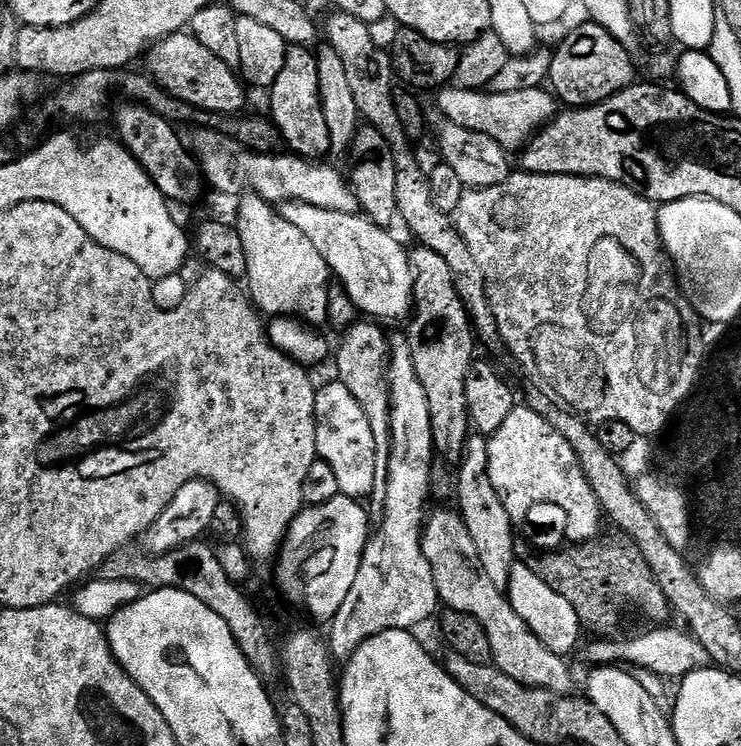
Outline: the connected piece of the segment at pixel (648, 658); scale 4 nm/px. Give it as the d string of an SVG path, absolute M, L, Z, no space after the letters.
M658 626L649 629L648 633L630 638L628 640L620 640L621 638L598 638L591 641L592 644L585 643L581 645L574 654L574 659L580 666L585 668L593 667L609 667L621 664L634 664L658 676L666 678L681 679L687 676L696 668L703 668L709 662L709 655L703 649L702 644L691 636L691 633L676 628L668 628L669 626Z

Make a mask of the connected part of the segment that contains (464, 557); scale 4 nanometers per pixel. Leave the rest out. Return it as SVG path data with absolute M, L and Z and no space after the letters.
M436 510L436 513L429 515L424 521L424 527L420 533L420 545L422 554L426 562L430 564L430 570L434 576L434 586L440 595L441 605L445 609L470 614L478 626L486 632L486 638L490 640L490 650L492 651L491 663L502 674L514 678L514 682L522 682L531 688L545 688L550 692L571 693L572 672L568 669L568 660L559 656L540 641L530 629L518 618L507 595L482 570L482 562L478 562L478 550L474 550L474 540L470 538L470 532L466 530L466 522L461 518L456 510Z

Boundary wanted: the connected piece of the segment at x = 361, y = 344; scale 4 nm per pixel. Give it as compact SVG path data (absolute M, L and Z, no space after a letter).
M353 322L343 329L344 337L340 340L340 349L335 349L336 372L339 383L354 394L358 400L358 406L362 408L372 431L376 443L376 473L370 497L370 508L373 513L380 514L384 511L384 499L386 498L386 482L388 481L388 422L392 399L390 398L390 386L388 385L388 361L390 359L390 340L384 337L384 332L376 322L360 324Z

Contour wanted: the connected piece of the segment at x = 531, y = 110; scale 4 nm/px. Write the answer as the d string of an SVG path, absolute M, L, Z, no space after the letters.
M448 86L437 96L440 97L437 98L436 104L447 123L457 124L466 130L474 130L478 134L486 134L494 138L494 142L498 142L498 146L505 150L523 149L524 145L558 112L558 104L553 93L543 87L513 92L491 90L468 92L464 88Z

